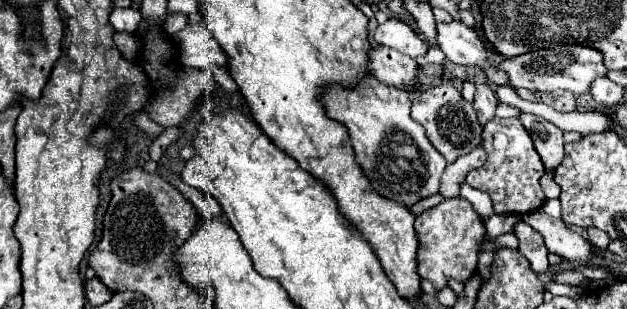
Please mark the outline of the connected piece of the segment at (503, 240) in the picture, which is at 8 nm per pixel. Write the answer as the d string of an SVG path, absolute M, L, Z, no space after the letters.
M511 232L511 234L499 236L499 238L493 240L493 242L487 242L487 240L485 240L485 244L483 244L481 250L487 250L487 248L517 248L517 244L519 244L519 240L517 240L515 232Z

